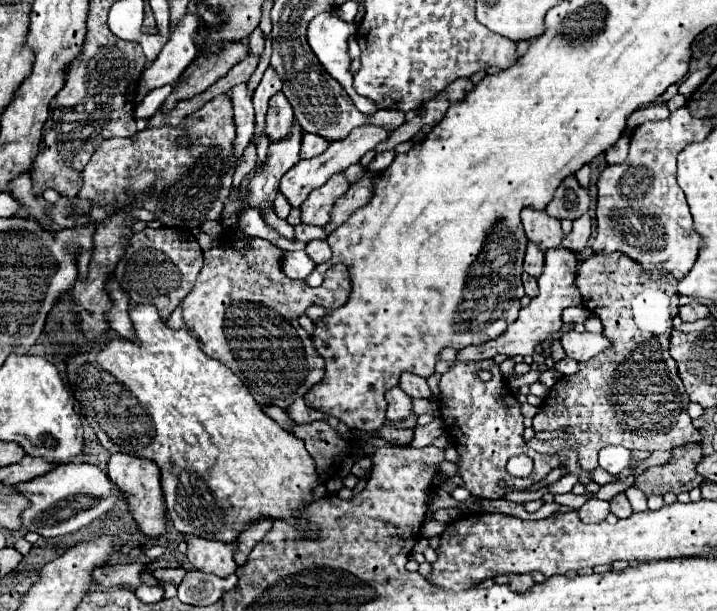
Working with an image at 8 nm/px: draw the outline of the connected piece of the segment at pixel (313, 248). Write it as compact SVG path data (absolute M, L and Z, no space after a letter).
M320 239L306 243L306 253L308 253L308 257L310 257L314 263L324 263L324 261L328 261L330 255L332 255L328 243L326 243L326 241L320 241Z

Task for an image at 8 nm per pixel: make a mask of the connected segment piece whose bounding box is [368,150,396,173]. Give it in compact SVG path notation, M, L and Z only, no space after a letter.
M394 150L377 154L368 166L369 171L379 173L381 170L386 169L395 156L396 152Z

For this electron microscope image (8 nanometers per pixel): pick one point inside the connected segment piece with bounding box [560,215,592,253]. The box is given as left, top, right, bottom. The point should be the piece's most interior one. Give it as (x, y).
(576, 241)

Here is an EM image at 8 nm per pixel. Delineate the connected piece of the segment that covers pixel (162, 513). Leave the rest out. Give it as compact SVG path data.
M116 453L110 457L108 477L112 479L112 483L116 483L116 487L120 487L120 491L124 491L126 501L128 501L128 511L132 513L140 531L150 539L162 537L166 533L166 509L164 509L164 501L162 501L158 465L148 459Z

